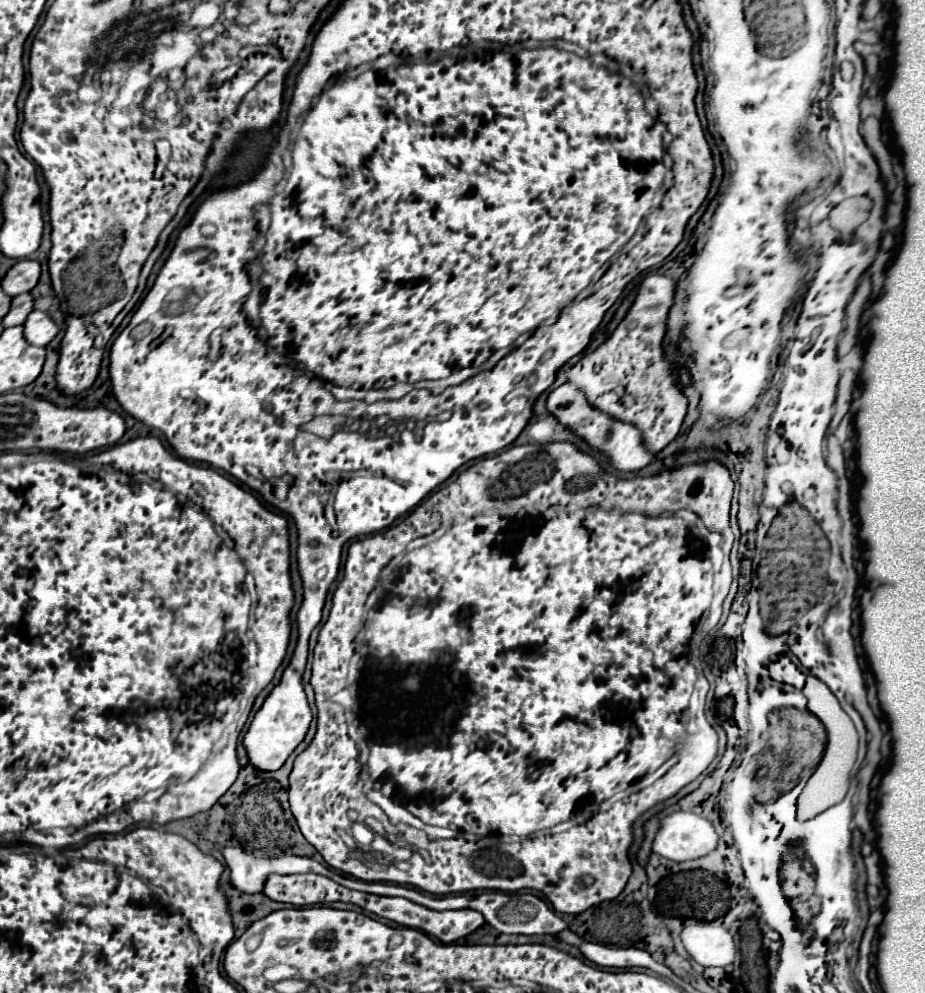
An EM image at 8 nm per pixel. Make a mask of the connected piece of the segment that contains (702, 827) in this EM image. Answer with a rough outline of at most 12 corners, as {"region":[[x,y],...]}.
{"region":[[689,811],[661,819],[653,851],[671,861],[717,845],[713,825]]}

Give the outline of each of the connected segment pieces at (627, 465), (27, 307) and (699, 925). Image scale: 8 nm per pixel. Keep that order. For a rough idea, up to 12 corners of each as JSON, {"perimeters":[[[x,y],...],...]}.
{"perimeters":[[[557,387],[545,407],[603,453],[621,475],[653,461],[639,431],[591,411],[577,387]],[[31,293],[13,297],[3,327],[23,325],[33,309]],[[719,923],[685,925],[681,941],[703,967],[735,959],[733,937]]]}

